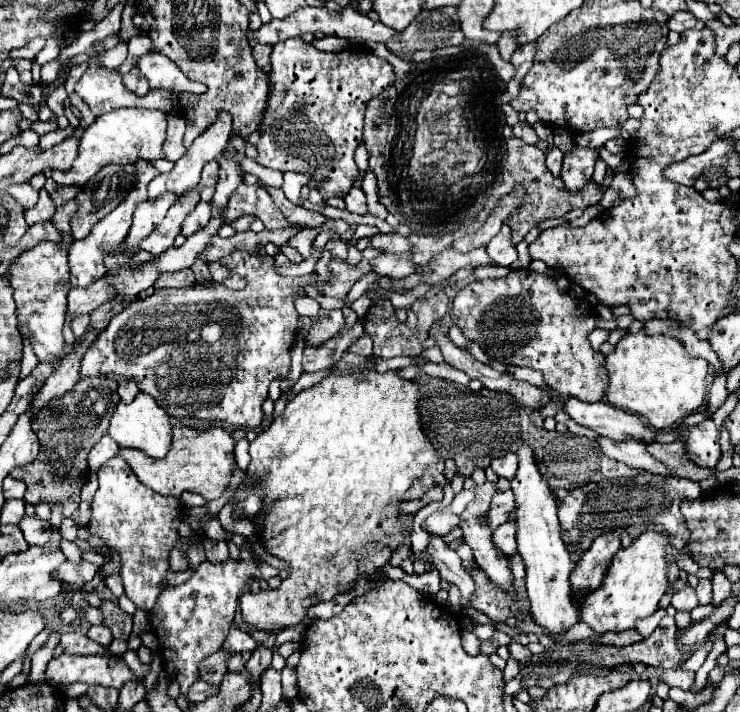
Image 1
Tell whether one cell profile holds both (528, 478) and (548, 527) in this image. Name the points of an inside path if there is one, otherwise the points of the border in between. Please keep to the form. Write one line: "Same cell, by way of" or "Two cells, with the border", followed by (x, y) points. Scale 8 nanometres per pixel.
Same cell, by way of (545, 529)

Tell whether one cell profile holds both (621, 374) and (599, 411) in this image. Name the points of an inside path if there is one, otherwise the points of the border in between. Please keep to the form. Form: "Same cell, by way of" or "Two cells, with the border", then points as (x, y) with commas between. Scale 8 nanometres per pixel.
Two cells, with the border (605, 400), (607, 400), (612, 406), (615, 406), (617, 409), (623, 409), (626, 410), (627, 413), (634, 413), (640, 415), (650, 425)

